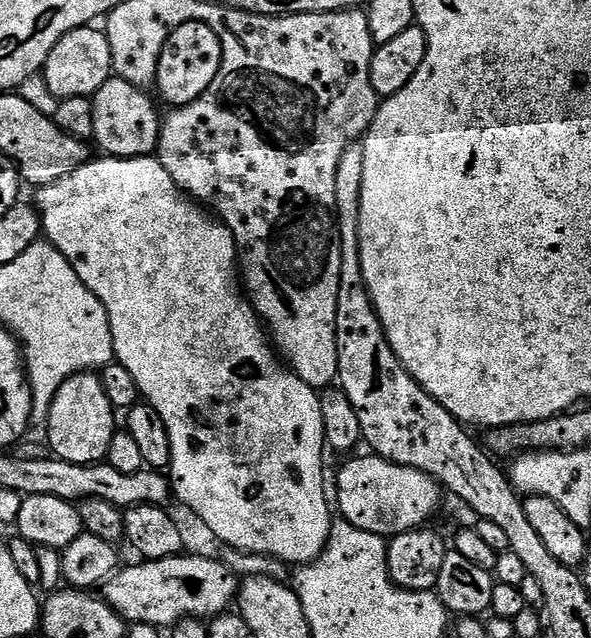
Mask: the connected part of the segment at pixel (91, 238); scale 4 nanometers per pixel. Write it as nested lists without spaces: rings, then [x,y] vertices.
[[[102,156],[99,162],[87,160],[59,182],[53,182],[37,191],[36,209],[42,215],[42,234],[76,269],[80,280],[104,304],[112,328],[115,359],[127,368],[138,385],[138,393],[159,412],[168,428],[172,444],[170,461],[171,491],[175,499],[204,519],[212,528],[223,547],[243,550],[244,553],[260,553],[280,559],[287,564],[315,562],[330,538],[332,502],[322,498],[326,494],[326,433],[324,416],[320,412],[322,403],[319,391],[313,390],[300,376],[284,365],[276,353],[264,323],[253,308],[241,285],[237,265],[237,246],[230,229],[223,226],[221,219],[208,213],[201,205],[195,204],[178,189],[178,185],[168,176],[157,157],[115,158]]]

